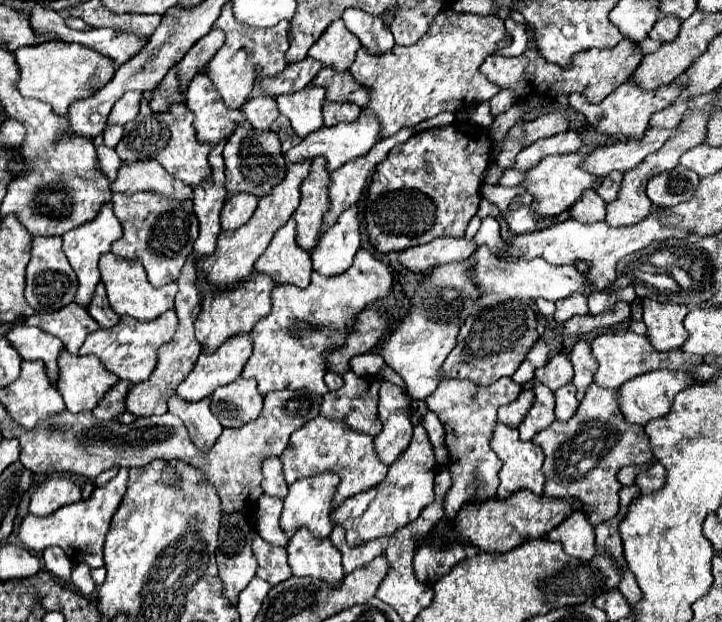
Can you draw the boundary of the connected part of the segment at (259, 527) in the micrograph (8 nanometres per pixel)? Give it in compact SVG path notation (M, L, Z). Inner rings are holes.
M260 495L258 503L256 503L254 521L256 521L256 531L264 541L286 547L288 539L278 523L280 511L282 511L282 499L270 497L270 495Z

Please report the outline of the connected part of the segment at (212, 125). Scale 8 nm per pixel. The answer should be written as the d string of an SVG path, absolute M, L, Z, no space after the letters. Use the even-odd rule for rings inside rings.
M198 73L192 79L186 91L186 105L196 115L194 127L198 139L210 145L218 145L234 131L236 123L246 121L240 109L226 107L220 93L214 89L212 81L204 73Z

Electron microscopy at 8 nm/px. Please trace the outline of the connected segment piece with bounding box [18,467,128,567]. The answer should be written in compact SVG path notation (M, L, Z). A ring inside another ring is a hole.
M122 467L112 481L108 481L102 487L96 487L88 499L80 499L76 503L64 505L46 517L26 515L18 527L18 537L20 537L22 545L36 555L40 555L50 545L58 545L66 551L70 561L88 563L90 567L102 567L104 565L104 555L102 555L104 537L108 533L110 519L116 513L116 509L124 497L126 483L128 483L128 469Z

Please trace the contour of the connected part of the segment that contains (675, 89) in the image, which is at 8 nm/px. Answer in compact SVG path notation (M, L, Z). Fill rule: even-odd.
M628 79L628 81L624 81L616 91L612 91L612 93L610 93L602 103L598 103L598 105L588 103L586 97L580 95L580 93L572 93L572 95L568 97L568 101L570 101L570 107L574 107L576 111L582 111L582 113L586 115L586 119L590 121L590 125L592 125L596 131L600 131L600 133L604 133L604 135L614 135L616 139L626 141L626 139L638 139L638 137L642 137L644 131L648 129L650 115L656 113L658 109L664 109L666 105L674 103L674 101L678 99L678 95L682 93L682 87L684 87L684 85L686 85L686 83L684 83L682 79L676 79L676 81L672 81L672 83L668 83L668 85L662 85L662 87L654 89L654 91L646 91L646 89L642 89L640 85L634 85L632 79Z

